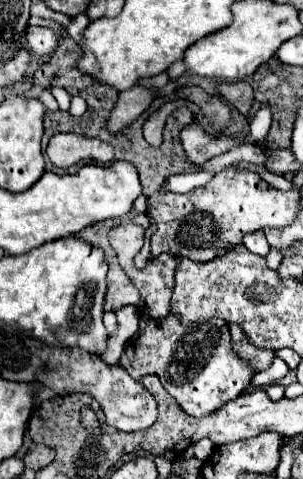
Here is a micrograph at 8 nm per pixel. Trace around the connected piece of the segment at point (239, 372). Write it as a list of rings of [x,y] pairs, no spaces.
[[[169,314],[169,316],[159,318],[159,320],[143,316],[141,322],[139,322],[137,334],[133,338],[129,338],[127,344],[125,344],[125,350],[123,350],[121,358],[119,358],[119,366],[123,370],[127,370],[127,374],[133,380],[141,380],[147,374],[157,374],[163,388],[179,402],[181,410],[195,416],[195,418],[207,416],[207,414],[219,410],[223,404],[235,400],[235,396],[239,396],[241,392],[245,392],[245,388],[249,388],[249,382],[251,382],[251,378],[255,374],[251,370],[251,366],[247,362],[243,362],[231,350],[229,326],[227,326],[225,320],[211,318],[211,320],[205,320],[205,322],[183,328],[183,336],[177,336],[175,334],[175,314]]]

